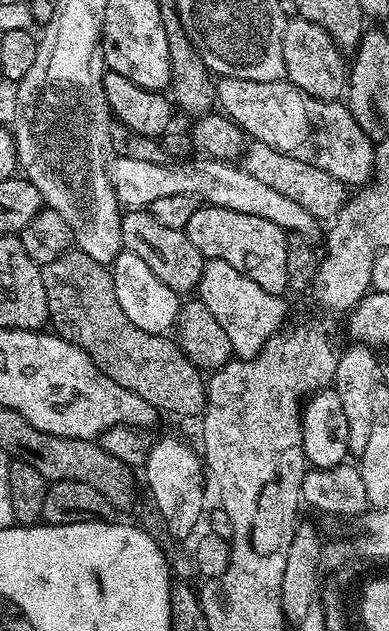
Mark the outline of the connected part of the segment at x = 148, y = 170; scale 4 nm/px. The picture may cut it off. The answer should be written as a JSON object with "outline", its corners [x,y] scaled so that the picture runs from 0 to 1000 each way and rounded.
{"outline":[[[522,247],[432,261],[442,263],[419,263],[409,254],[306,252],[296,258],[285,284],[311,328],[368,333],[391,328],[396,317],[416,311],[476,307],[537,326],[591,330],[602,336],[632,336],[643,342],[666,342],[674,349],[715,355],[738,369],[769,376],[807,376],[823,358],[820,350],[787,336],[787,330],[774,330],[758,317],[725,311],[725,304],[712,304],[707,298],[674,292],[674,285],[643,279],[643,273],[632,273],[625,261]]]}

